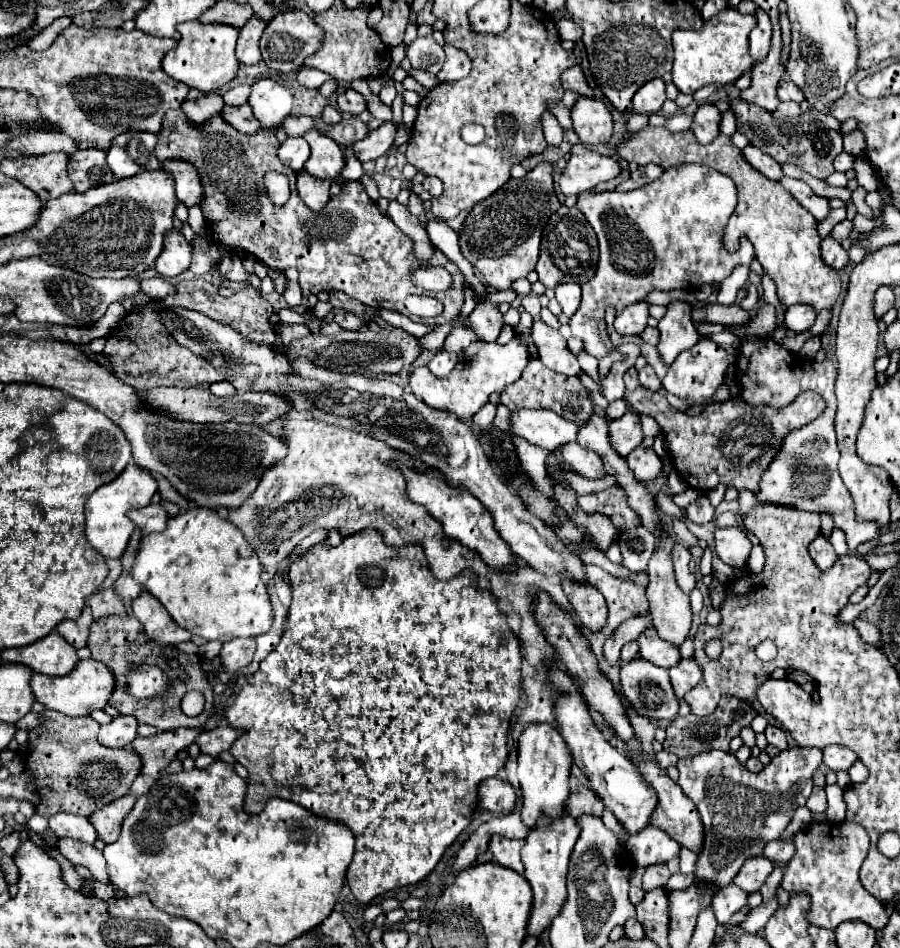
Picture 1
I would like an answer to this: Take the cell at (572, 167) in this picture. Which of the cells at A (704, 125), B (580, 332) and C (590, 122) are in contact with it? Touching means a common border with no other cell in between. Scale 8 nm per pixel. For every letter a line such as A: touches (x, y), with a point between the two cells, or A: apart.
A: apart
B: touches (585, 190)
C: touches (587, 146)

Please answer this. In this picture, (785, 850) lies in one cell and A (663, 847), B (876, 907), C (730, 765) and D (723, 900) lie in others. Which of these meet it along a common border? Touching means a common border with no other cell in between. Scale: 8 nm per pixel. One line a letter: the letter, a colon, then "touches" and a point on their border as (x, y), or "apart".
A: apart
B: touches (794, 850)
C: touches (769, 842)
D: apart

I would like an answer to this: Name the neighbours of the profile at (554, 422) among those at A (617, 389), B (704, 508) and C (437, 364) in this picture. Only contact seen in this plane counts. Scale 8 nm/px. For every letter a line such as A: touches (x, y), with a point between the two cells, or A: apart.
A: apart
B: apart
C: apart

